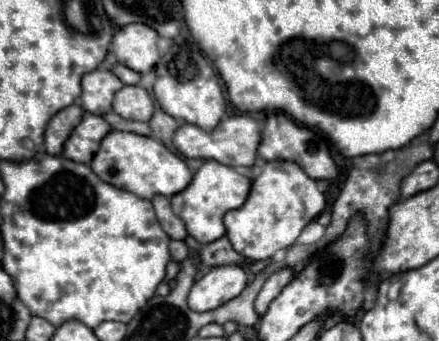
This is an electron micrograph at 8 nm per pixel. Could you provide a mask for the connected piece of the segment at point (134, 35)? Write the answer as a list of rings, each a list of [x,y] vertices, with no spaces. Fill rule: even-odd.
[[[139,22],[127,24],[113,36],[113,54],[121,64],[127,64],[143,74],[159,62],[157,40],[159,34],[151,26]]]

